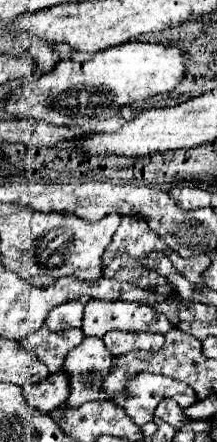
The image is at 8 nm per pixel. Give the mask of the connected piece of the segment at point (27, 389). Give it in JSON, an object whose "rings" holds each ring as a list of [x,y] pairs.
{"rings":[[[59,369],[57,373],[49,375],[47,379],[39,381],[39,383],[23,385],[21,389],[23,389],[23,395],[29,401],[29,405],[41,413],[51,413],[53,409],[57,409],[69,393],[69,385],[67,385],[67,377],[65,377],[63,369]]]}

